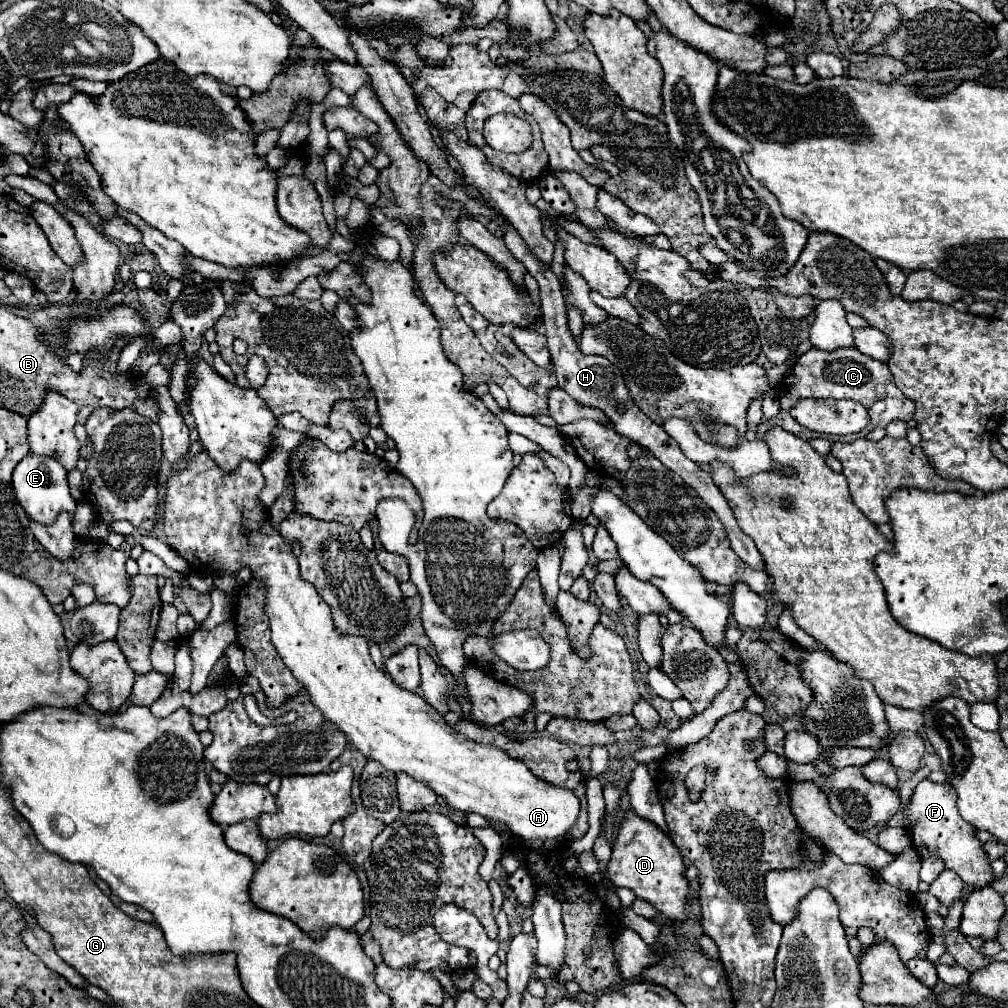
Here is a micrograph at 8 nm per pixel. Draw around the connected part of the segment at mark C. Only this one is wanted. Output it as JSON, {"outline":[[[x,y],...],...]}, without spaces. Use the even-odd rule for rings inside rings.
{"outline":[[[810,348],[806,354],[802,354],[796,360],[796,364],[786,374],[784,390],[786,392],[778,392],[780,414],[774,416],[772,420],[764,420],[758,426],[758,432],[762,432],[762,428],[772,428],[772,426],[778,424],[778,426],[782,426],[788,432],[798,434],[802,440],[808,440],[808,438],[825,438],[832,442],[854,442],[858,438],[865,438],[872,428],[876,428],[876,426],[884,428],[884,426],[888,426],[896,418],[910,420],[914,416],[914,410],[916,410],[914,400],[906,398],[900,392],[900,388],[894,384],[890,368],[884,362],[878,362],[878,360],[874,360],[874,358],[858,352],[858,348],[838,348],[834,352]],[[804,398],[824,398],[824,400],[826,398],[830,398],[830,400],[848,398],[848,400],[856,400],[856,402],[860,402],[868,410],[870,424],[858,433],[846,435],[823,434],[809,430],[808,428],[804,428],[804,426],[800,426],[790,416],[792,406],[798,400],[804,400]]]}

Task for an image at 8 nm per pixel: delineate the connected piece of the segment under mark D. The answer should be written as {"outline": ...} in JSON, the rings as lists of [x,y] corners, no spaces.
{"outline":[[[628,812],[620,824],[620,834],[614,842],[606,878],[616,886],[630,888],[638,898],[652,904],[666,918],[684,922],[686,896],[690,890],[690,882],[684,872],[684,860],[678,856],[678,848],[672,844],[672,840],[656,824],[636,816],[634,812]]]}

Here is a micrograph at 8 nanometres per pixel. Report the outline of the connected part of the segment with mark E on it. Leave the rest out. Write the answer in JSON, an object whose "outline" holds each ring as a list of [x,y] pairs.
{"outline":[[[32,452],[28,456],[24,456],[12,472],[12,486],[14,486],[20,506],[30,514],[30,518],[34,518],[38,522],[50,524],[50,520],[54,520],[54,516],[58,516],[58,512],[66,510],[66,512],[74,514],[76,511],[76,500],[70,494],[66,470],[56,456],[36,456]]]}

